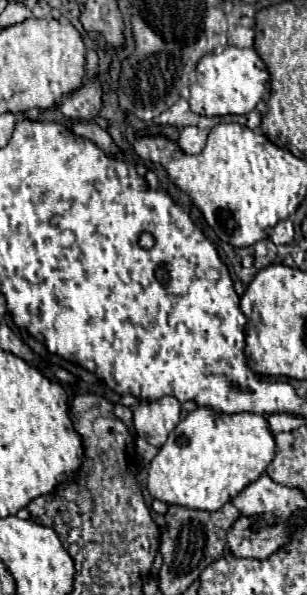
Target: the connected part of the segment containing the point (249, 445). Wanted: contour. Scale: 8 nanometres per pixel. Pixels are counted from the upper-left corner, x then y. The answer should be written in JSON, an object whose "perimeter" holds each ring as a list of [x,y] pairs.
{"perimeter":[[[203,406],[181,420],[151,460],[147,490],[165,504],[213,512],[231,502],[245,484],[257,480],[273,460],[273,452],[273,434],[265,416],[251,412],[223,414]]]}

